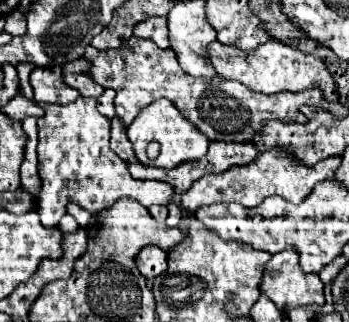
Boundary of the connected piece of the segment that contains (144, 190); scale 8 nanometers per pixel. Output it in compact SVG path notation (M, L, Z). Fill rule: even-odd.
M79 96L67 106L43 106L45 116L37 120L39 124L39 176L41 192L37 196L41 224L45 228L57 228L65 206L71 202L85 208L89 214L99 214L105 208L111 208L119 198L127 196L139 204L167 204L175 190L169 184L153 180L135 180L129 174L127 162L121 160L109 148L109 120L99 114L97 100Z

